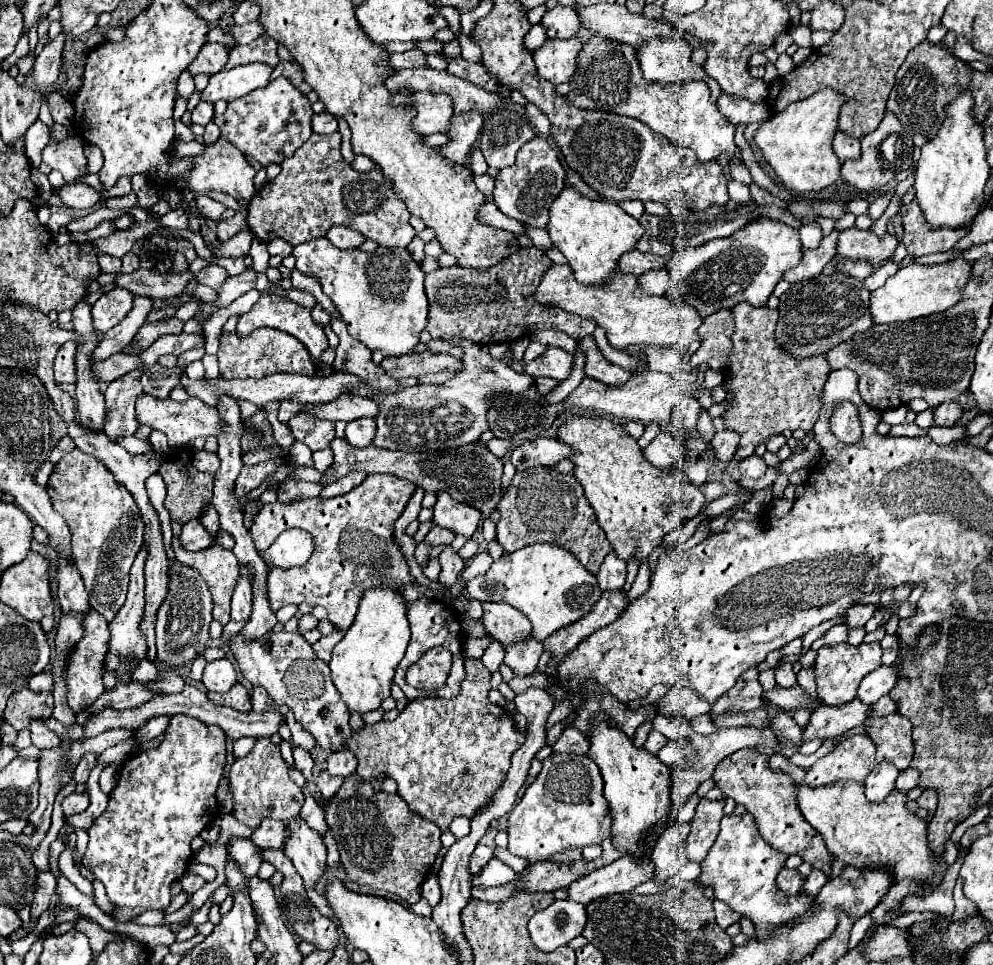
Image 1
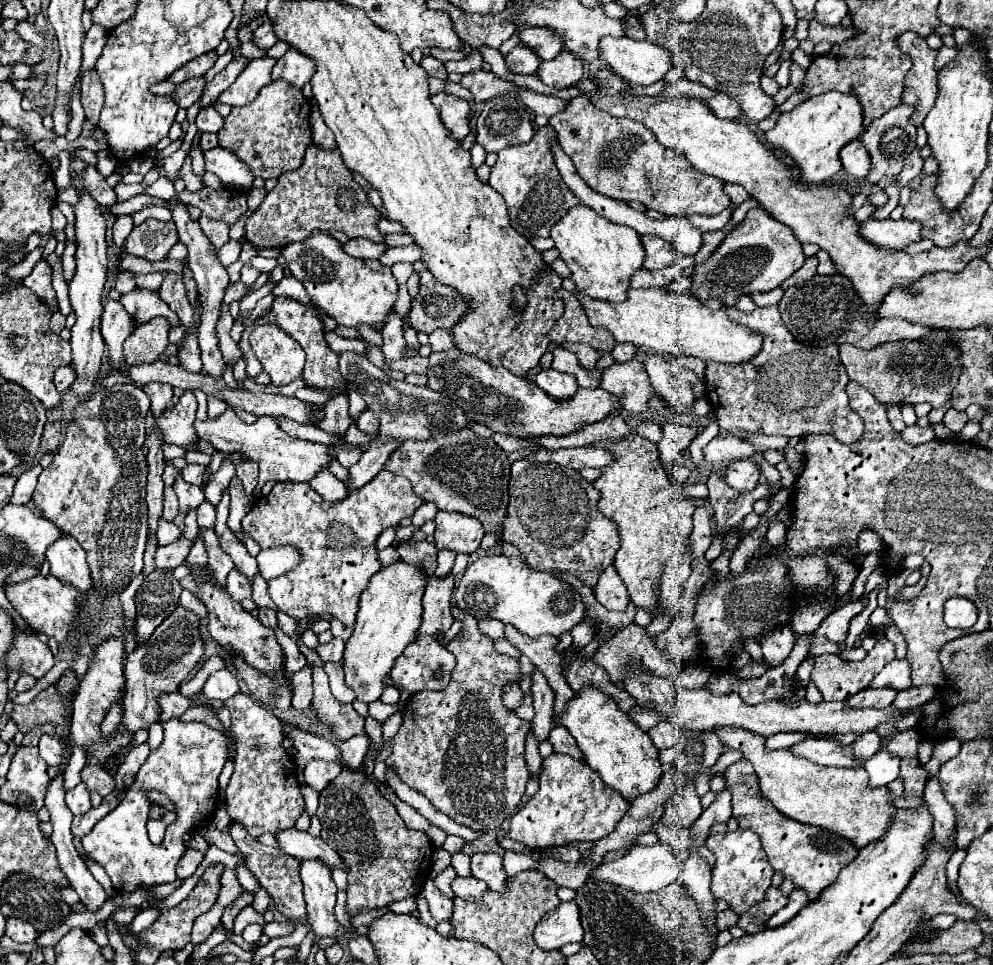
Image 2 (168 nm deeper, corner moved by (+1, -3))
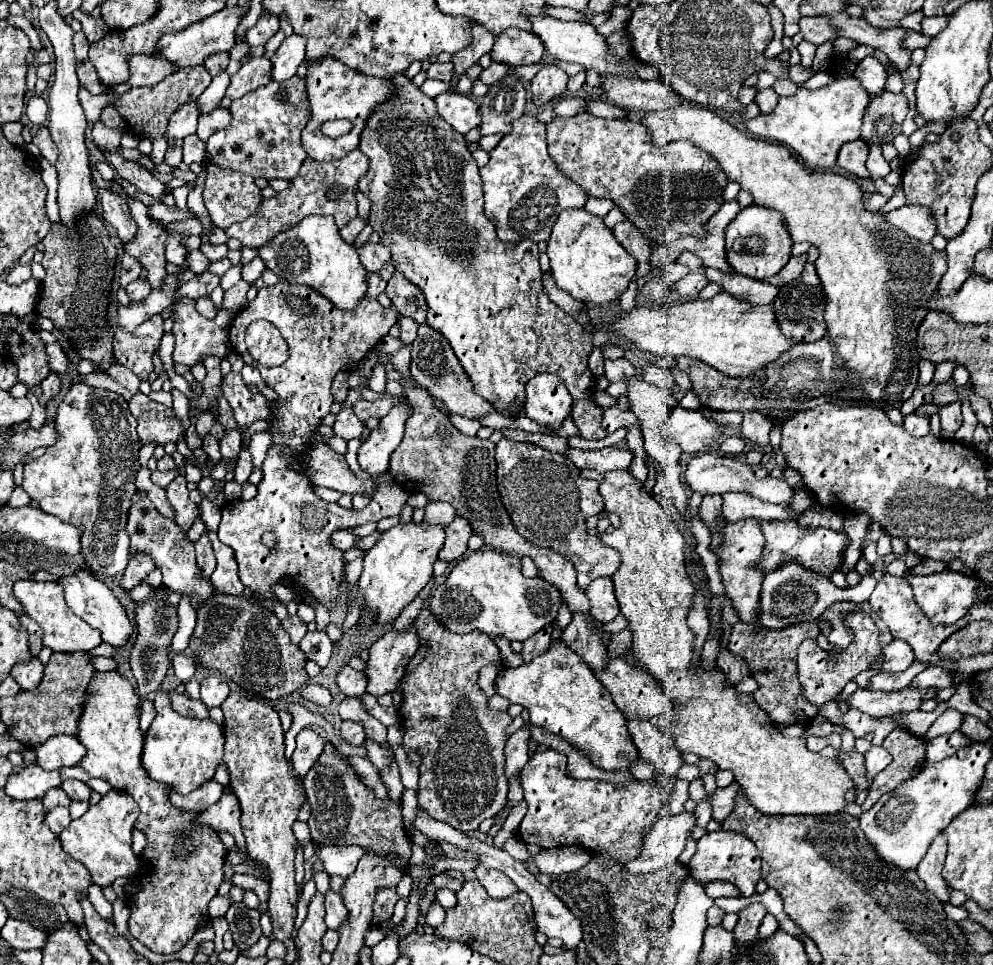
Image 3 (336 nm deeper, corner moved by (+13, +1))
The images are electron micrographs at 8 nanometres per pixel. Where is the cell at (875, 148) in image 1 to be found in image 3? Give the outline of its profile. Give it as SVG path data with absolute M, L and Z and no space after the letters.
M884 92L882 96L874 98L864 114L862 124L862 140L868 144L882 146L886 138L894 138L900 134L902 120L908 114L908 100L906 94L892 94Z

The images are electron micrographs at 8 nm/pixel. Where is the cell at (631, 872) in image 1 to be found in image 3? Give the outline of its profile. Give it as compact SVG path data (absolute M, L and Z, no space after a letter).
M690 812L658 820L654 830L642 840L640 854L624 862L622 870L628 874L652 874L662 866L676 862L692 828L694 816Z

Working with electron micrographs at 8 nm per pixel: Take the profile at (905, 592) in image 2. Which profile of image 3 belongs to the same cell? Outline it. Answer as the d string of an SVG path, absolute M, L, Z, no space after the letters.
M924 559L910 571L910 574L927 576L936 572L942 572L946 569L946 566L947 565L944 564L944 562L935 561L932 559Z

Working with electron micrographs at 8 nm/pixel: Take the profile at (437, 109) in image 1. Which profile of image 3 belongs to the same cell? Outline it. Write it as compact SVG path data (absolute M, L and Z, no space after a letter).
M460 92L438 94L434 102L436 102L438 114L460 134L466 134L468 130L480 124L478 104L466 94L460 94Z

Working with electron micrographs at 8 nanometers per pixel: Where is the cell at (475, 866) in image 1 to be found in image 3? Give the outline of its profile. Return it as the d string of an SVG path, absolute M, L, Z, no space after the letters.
M480 864L474 868L474 872L476 872L476 880L484 886L488 896L492 896L492 898L508 898L510 894L518 892L516 884L512 884L512 880L500 870L486 868Z

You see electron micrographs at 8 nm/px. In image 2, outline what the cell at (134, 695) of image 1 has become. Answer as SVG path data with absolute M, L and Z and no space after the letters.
M170 692L160 696L160 706L162 706L162 718L160 724L168 722L168 718L178 718L188 710L188 700L180 692Z

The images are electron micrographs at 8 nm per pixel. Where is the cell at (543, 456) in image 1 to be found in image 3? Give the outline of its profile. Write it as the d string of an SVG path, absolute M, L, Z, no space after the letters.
M616 446L602 448L598 452L568 448L566 458L576 468L592 468L598 472L608 472L608 470L626 470L632 462L632 452L626 448L616 448Z

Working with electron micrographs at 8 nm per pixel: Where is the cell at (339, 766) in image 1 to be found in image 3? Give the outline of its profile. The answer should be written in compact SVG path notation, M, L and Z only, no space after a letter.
M344 720L342 726L340 726L340 736L344 742L348 744L354 744L354 746L362 746L364 744L364 728L358 724L358 722L350 722L350 720Z

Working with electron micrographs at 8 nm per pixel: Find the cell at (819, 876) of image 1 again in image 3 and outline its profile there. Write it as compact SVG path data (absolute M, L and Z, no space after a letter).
M766 914L764 920L762 920L762 926L760 926L760 934L762 936L772 936L776 930L778 930L778 920L772 916L772 914Z

